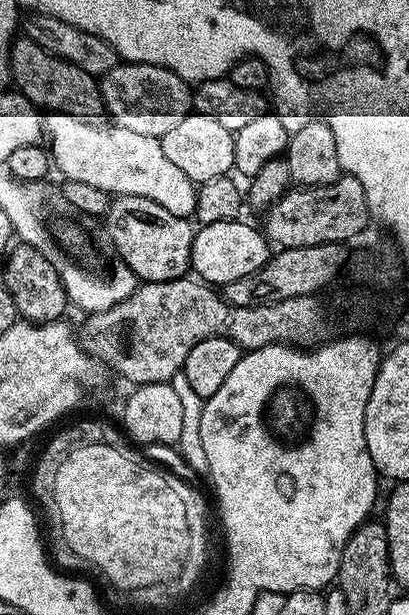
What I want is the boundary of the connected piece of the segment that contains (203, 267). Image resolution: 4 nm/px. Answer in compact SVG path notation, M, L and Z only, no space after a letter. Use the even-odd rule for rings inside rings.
M244 219L200 225L192 240L191 272L199 280L213 287L223 287L226 283L234 283L234 279L254 275L266 264L270 256L267 236L257 226L256 229L247 225Z

